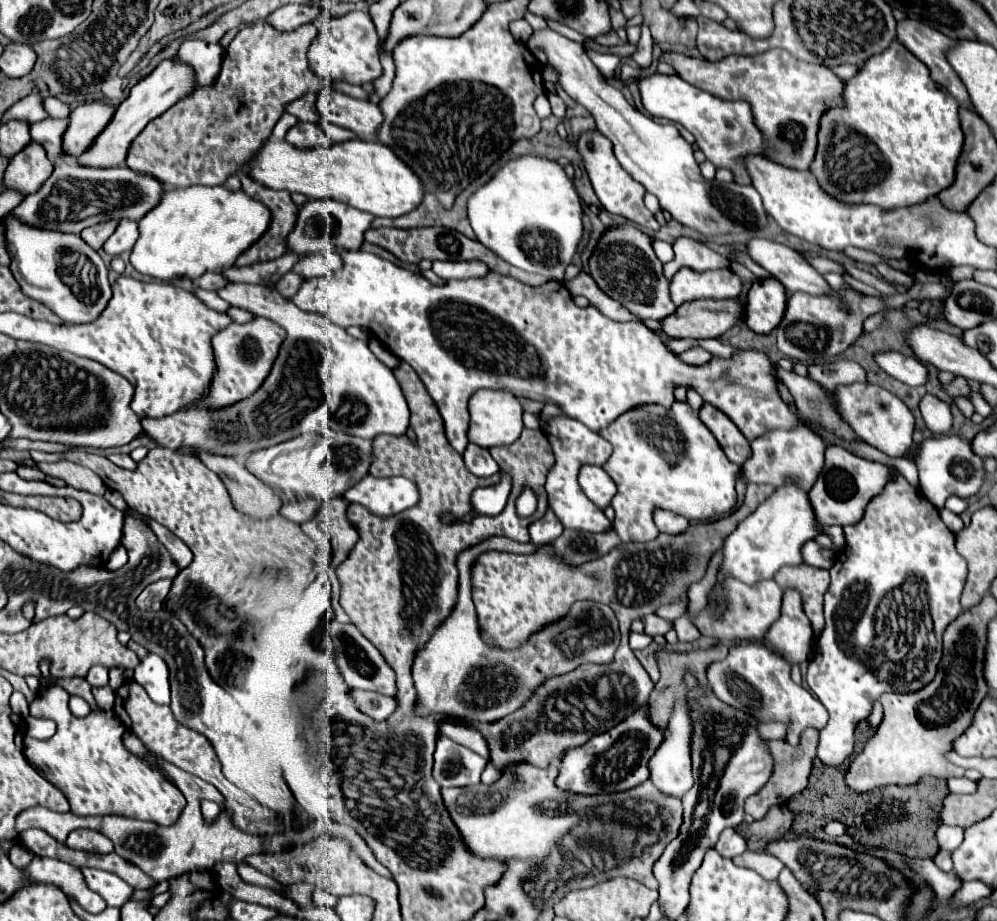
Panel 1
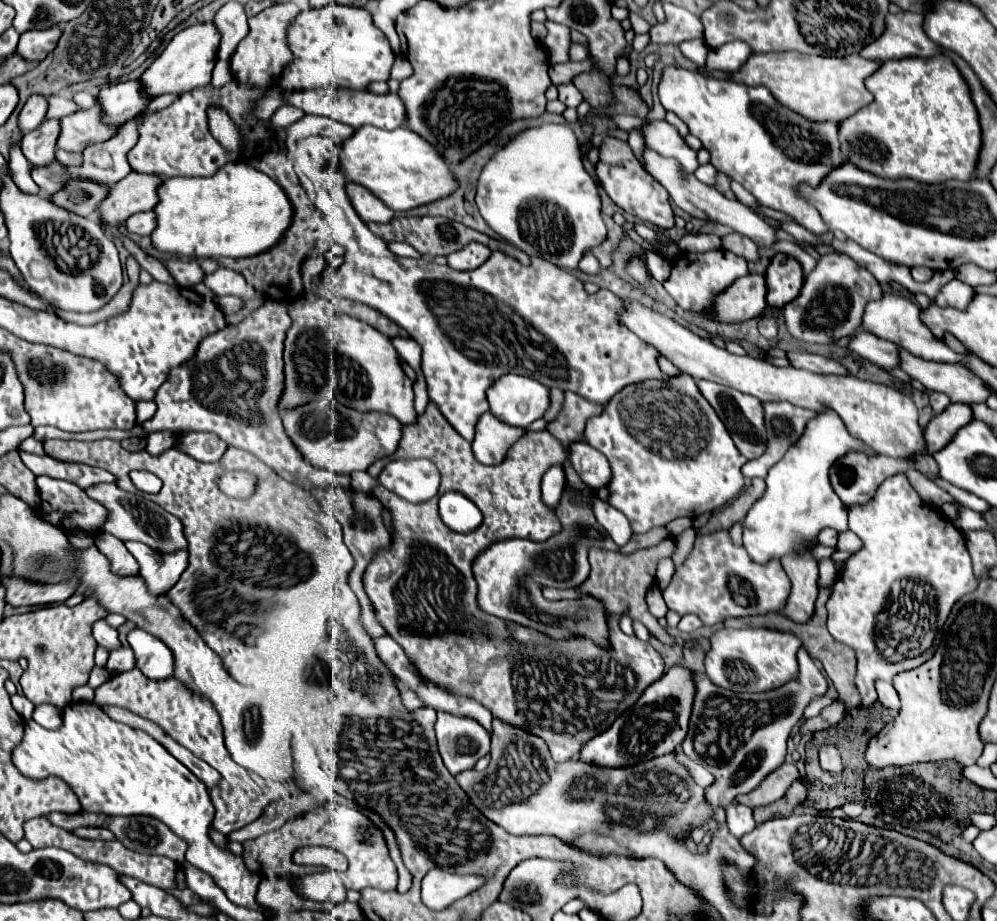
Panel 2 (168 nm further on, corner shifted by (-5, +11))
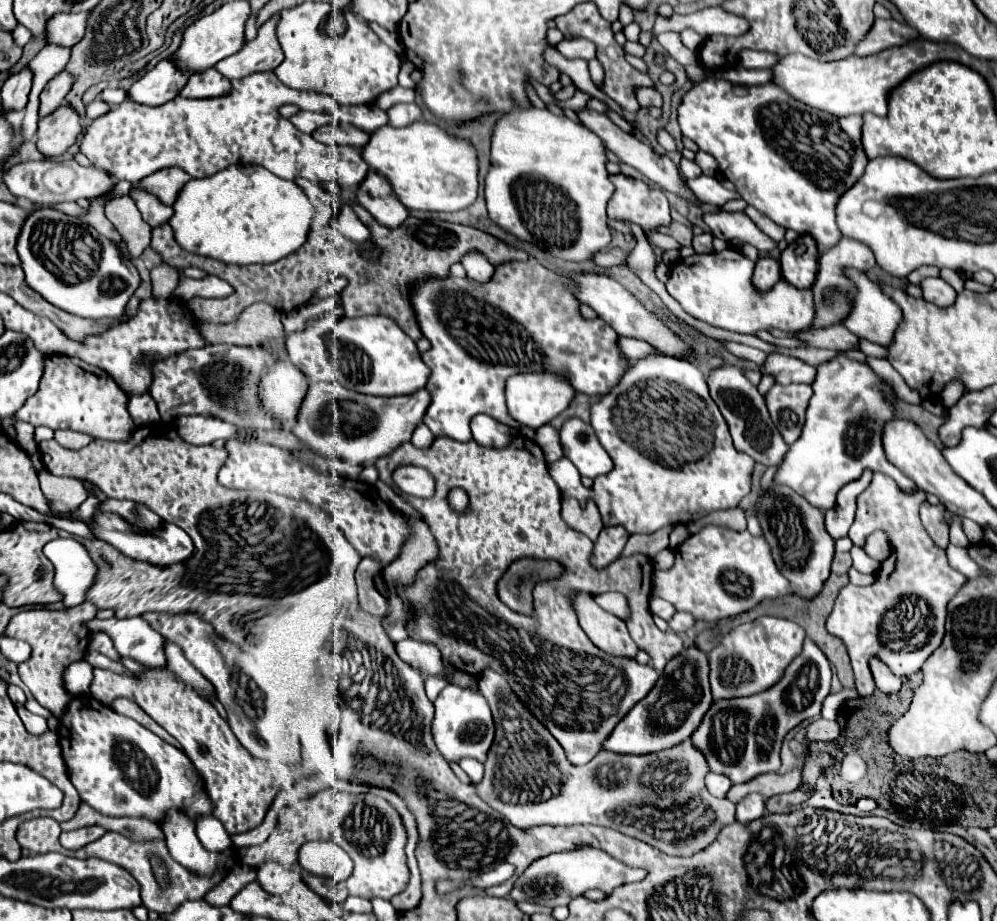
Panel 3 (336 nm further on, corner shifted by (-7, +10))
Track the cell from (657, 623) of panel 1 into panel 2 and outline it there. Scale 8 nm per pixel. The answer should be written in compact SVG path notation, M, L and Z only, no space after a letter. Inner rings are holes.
M727 530L713 534L699 534L695 548L687 562L679 566L673 574L671 584L663 590L663 598L669 610L679 616L695 614L703 624L721 624L727 618L759 616L769 612L779 612L791 592L791 584L779 560L767 564L757 564L749 558L743 546L735 546Z

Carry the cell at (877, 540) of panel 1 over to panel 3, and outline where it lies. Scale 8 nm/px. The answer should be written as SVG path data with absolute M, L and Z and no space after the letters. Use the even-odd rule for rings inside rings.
M873 473L871 485L857 499L857 515L849 529L851 541L857 547L863 547L865 539L881 529L889 535L891 543L891 555L881 563L875 583L871 587L843 587L835 599L833 613L827 619L827 631L837 635L847 647L855 671L855 687L861 697L871 697L875 691L875 681L869 671L871 655L877 655L899 677L921 669L927 657L943 641L949 599L967 581L949 567L945 551L931 541L921 525L919 507L923 501L923 491L905 495L897 483L883 473ZM909 603L923 605L923 609L909 607Z

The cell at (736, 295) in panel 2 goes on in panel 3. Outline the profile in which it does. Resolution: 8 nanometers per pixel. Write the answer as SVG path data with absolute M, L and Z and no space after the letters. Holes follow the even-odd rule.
M761 257L759 263L755 265L753 281L757 289L769 291L777 281L781 279L781 263L775 257Z

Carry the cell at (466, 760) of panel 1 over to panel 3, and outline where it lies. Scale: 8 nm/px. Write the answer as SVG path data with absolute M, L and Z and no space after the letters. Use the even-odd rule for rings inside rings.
M449 683L439 697L435 699L435 719L433 719L433 737L435 745L447 761L457 761L461 757L473 757L477 761L487 759L487 751L493 743L493 717L485 697L477 689L463 689Z

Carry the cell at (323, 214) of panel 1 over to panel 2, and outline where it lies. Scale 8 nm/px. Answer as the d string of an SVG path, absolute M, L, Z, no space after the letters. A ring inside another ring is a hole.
M347 182L347 196L351 196L351 206L359 214L359 218L367 222L389 222L393 210L387 208L379 198L375 198L367 188Z

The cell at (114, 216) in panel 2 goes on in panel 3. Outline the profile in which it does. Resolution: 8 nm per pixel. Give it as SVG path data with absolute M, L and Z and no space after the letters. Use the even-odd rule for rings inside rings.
M161 169L149 177L145 177L143 181L137 183L137 187L147 189L149 193L157 195L165 205L173 205L179 191L183 189L183 185L189 181L189 175L183 169Z

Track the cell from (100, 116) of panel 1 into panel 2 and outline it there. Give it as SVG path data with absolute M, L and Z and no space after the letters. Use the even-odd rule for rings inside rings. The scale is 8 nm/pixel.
M139 80L121 82L113 86L103 86L97 96L97 104L101 106L101 116L105 124L121 124L149 104L149 98L141 94Z

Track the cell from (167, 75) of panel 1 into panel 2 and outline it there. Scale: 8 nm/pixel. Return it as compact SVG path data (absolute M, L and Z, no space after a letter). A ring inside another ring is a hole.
M195 24L179 34L173 36L173 40L167 44L167 48L159 54L159 58L143 72L139 78L141 92L149 98L157 98L161 94L175 94L181 96L185 92L191 92L195 88L205 88L211 84L211 72L215 66L215 52L219 46L219 34L215 26L209 24Z

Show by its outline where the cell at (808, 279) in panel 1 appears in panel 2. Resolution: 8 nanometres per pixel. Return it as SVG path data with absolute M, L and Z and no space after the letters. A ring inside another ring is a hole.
M645 148L643 152L645 156L645 164L643 168L657 180L661 182L669 196L673 198L673 202L685 210L687 214L695 216L695 218L701 218L701 220L709 220L709 222L719 222L719 224L725 224L725 226L731 226L735 232L751 238L759 248L771 248L773 244L777 244L777 236L775 236L775 230L771 226L767 226L755 212L751 212L745 204L741 204L739 200L729 200L725 198L721 192L717 192L713 186L707 186L703 182L699 182L693 174L689 176L683 176L681 174L681 168L675 160L669 160L669 158L663 158L651 150Z

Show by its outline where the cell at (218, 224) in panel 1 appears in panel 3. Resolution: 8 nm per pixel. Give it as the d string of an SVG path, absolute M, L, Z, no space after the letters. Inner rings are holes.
M231 165L225 171L215 173L213 177L205 179L191 179L179 193L175 205L175 213L169 219L177 243L197 255L213 257L223 263L235 265L251 265L251 263L271 263L287 257L289 253L297 251L305 241L313 219L313 205L309 203L307 195L295 181L281 179L269 173L263 167L253 165Z

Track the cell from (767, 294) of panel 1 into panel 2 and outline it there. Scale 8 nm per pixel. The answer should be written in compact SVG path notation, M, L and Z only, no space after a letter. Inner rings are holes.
M775 254L765 272L767 304L771 308L783 308L789 304L803 286L803 270L799 262L787 254Z

